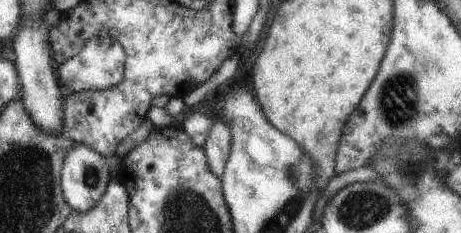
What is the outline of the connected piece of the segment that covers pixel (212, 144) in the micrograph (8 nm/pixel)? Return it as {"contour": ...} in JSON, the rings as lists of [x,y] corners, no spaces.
{"contour":[[[216,122],[207,135],[207,140],[203,145],[206,154],[209,170],[219,177],[223,174],[225,163],[227,162],[232,138],[230,126],[225,122]]]}

